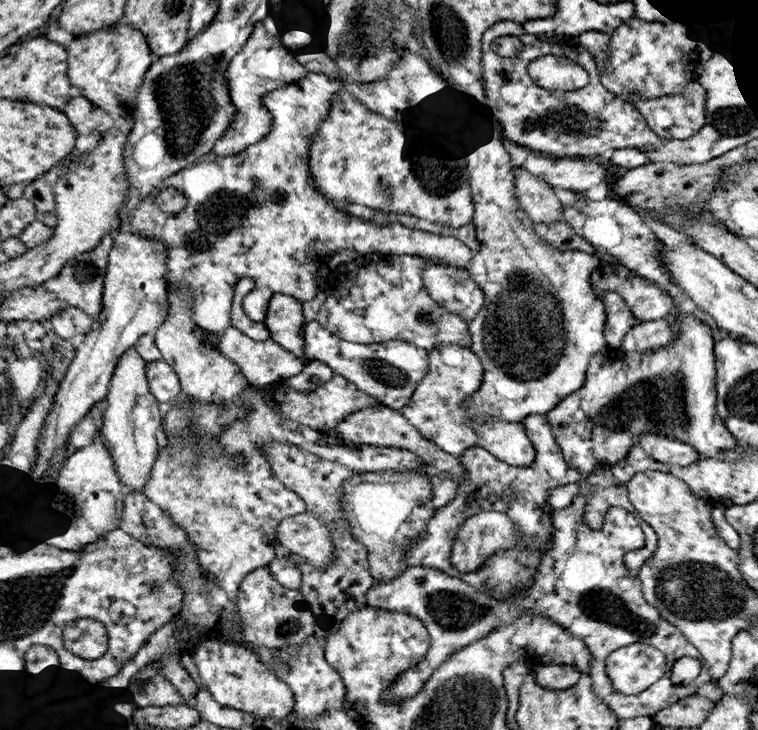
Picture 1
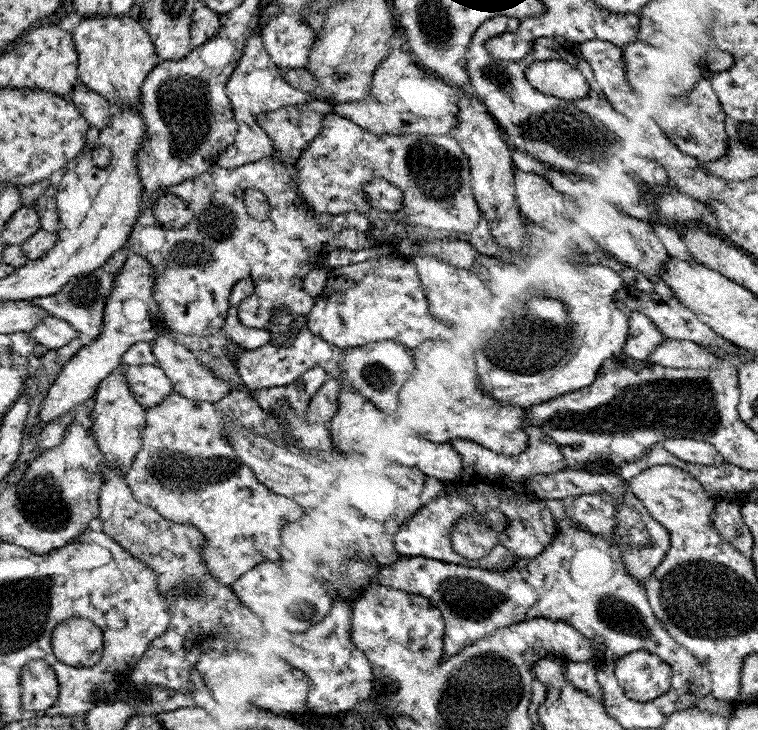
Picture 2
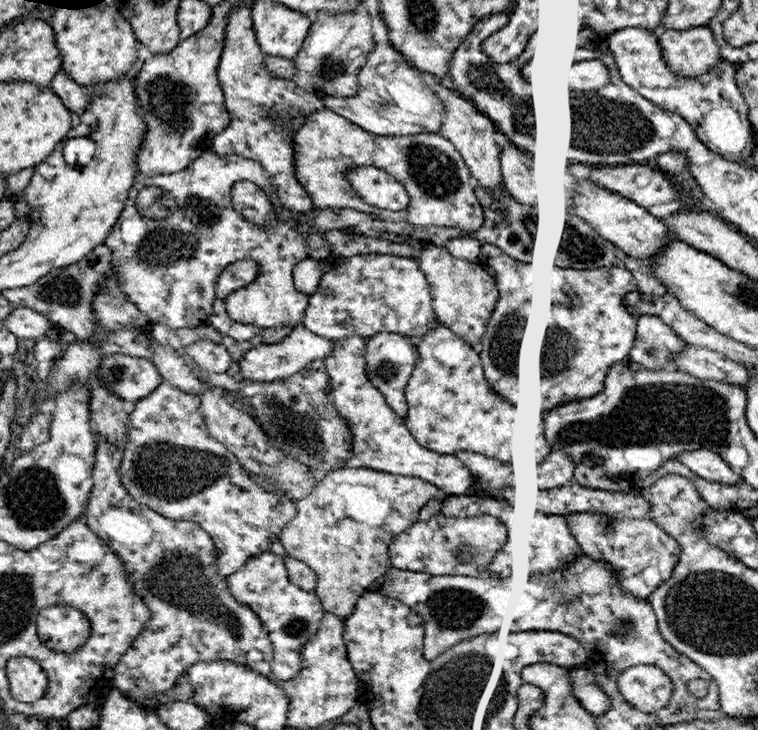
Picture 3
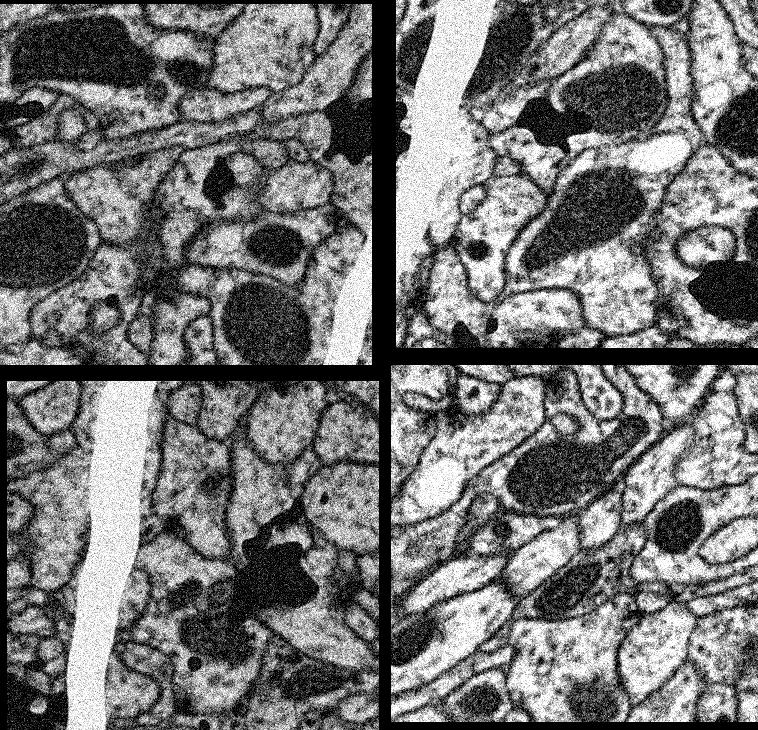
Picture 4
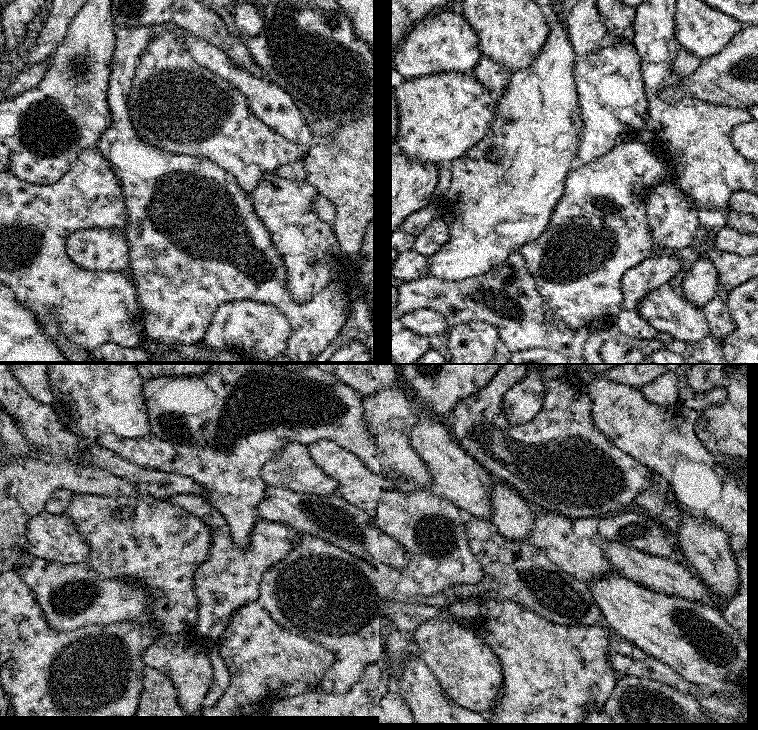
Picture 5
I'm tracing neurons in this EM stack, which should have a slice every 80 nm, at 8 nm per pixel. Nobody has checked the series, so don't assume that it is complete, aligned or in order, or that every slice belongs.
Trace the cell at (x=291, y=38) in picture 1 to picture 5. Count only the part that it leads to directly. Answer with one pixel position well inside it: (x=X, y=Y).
(x=704, y=31)

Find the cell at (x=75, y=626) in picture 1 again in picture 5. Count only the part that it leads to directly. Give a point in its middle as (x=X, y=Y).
(x=92, y=249)

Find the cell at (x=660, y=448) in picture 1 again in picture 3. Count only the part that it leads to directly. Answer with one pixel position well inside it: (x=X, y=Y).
(x=708, y=465)

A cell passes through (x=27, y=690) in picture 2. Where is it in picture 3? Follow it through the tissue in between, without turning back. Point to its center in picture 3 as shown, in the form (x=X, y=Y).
(x=29, y=683)

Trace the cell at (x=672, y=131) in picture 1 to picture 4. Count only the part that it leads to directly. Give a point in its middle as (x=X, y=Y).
(x=465, y=443)

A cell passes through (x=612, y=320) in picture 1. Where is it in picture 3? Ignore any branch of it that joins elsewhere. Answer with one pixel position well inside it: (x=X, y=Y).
(x=657, y=344)

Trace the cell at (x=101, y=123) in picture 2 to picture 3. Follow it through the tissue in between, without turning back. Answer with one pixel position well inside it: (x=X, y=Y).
(x=77, y=98)

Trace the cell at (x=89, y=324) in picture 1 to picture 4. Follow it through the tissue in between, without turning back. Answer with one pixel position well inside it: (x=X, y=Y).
(x=355, y=708)

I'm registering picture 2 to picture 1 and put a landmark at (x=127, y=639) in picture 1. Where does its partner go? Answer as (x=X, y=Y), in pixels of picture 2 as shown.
(x=120, y=647)

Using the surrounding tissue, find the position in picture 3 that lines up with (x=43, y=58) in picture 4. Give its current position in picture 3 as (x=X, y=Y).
(x=703, y=424)

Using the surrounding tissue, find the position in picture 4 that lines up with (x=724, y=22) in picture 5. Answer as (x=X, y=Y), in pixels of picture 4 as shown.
(x=29, y=399)

